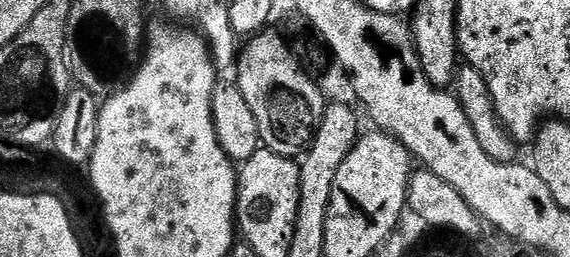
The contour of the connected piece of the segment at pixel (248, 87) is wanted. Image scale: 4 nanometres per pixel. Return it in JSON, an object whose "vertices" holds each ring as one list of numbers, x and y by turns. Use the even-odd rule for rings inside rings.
{"vertices":[[274,29,262,30,245,40,244,46,236,56,237,71,236,82,240,93,244,93,244,101,248,101,248,109,252,109,252,117,256,117,261,146,277,155,301,156,314,142,314,132,324,117,328,98,326,99,325,93,318,88,317,81,302,68,302,63,294,56,293,49,274,32]]}

